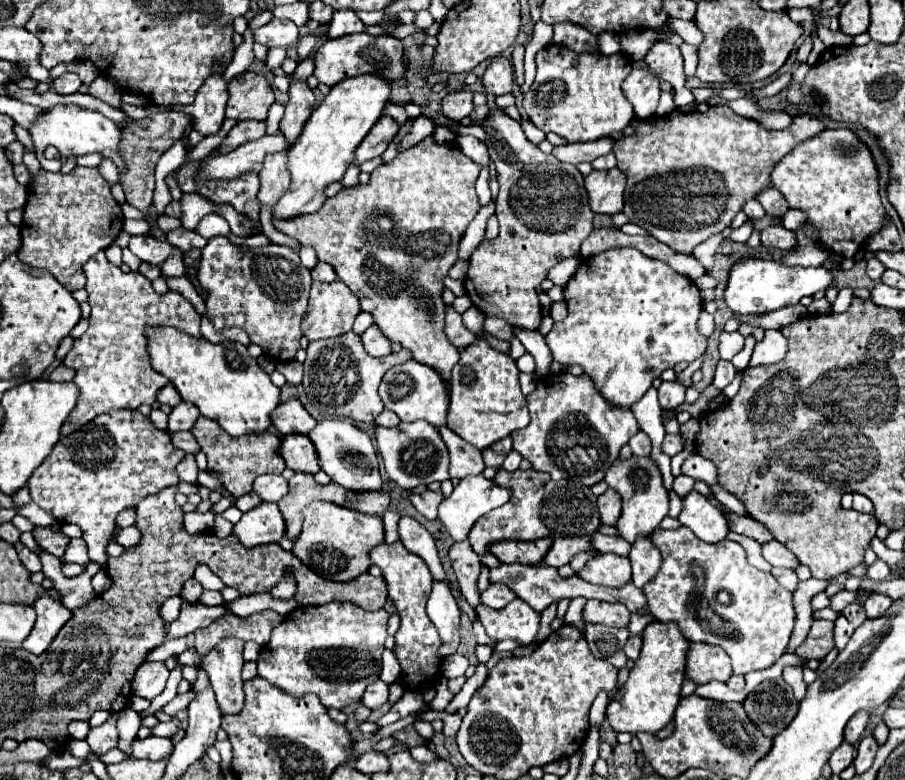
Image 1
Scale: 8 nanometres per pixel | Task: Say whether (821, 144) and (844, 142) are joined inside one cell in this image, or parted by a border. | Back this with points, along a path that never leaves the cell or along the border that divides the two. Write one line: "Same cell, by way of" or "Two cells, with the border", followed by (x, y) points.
Same cell, by way of (833, 143)

